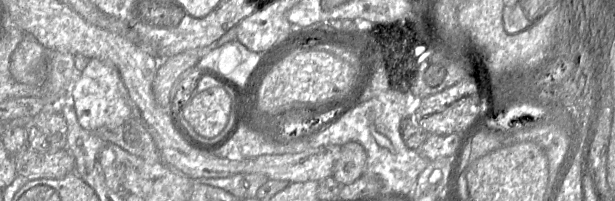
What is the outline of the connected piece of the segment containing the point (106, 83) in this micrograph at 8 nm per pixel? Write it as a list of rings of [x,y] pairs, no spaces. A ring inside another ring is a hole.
[[[99,59],[89,60],[73,87],[71,96],[78,122],[88,131],[95,131],[103,126],[118,126],[135,114],[135,107],[118,70],[110,63]]]

